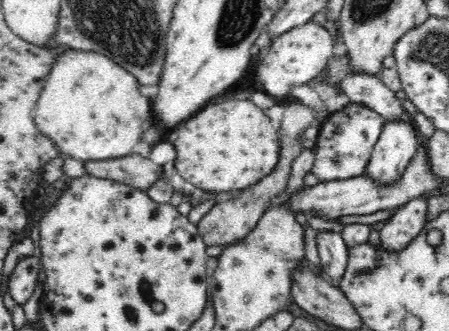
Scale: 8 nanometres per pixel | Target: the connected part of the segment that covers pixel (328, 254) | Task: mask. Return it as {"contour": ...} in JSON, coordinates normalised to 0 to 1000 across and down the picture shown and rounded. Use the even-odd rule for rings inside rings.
{"contour":[[[733,695],[708,698],[704,734],[717,813],[742,849],[755,855],[773,807],[777,758],[762,710]]]}

